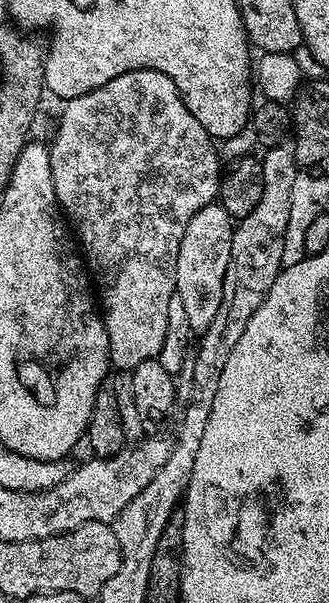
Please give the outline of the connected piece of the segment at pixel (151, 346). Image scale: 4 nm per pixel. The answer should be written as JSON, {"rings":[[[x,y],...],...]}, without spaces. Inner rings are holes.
{"rings":[[[135,69],[129,73],[123,73],[110,79],[110,83],[106,83],[86,95],[71,98],[65,105],[68,106],[65,107],[64,114],[60,117],[56,138],[50,141],[48,150],[56,203],[62,210],[63,216],[70,222],[71,228],[78,238],[78,245],[82,250],[87,268],[94,278],[94,285],[98,290],[98,305],[102,310],[104,326],[108,332],[108,359],[111,368],[116,371],[131,370],[138,367],[138,363],[157,360],[162,351],[162,343],[166,343],[166,331],[170,319],[170,299],[177,296],[178,247],[182,243],[182,235],[186,235],[186,223],[190,223],[190,219],[194,219],[194,215],[198,211],[202,211],[202,207],[211,205],[217,200],[222,176],[222,164],[220,165],[222,157],[217,146],[216,149],[212,146],[215,145],[214,138],[206,131],[206,127],[202,127],[202,123],[198,123],[198,119],[194,119],[194,115],[190,115],[190,107],[186,107],[186,103],[182,103],[182,95],[178,91],[174,79],[170,79],[162,71]]]}

